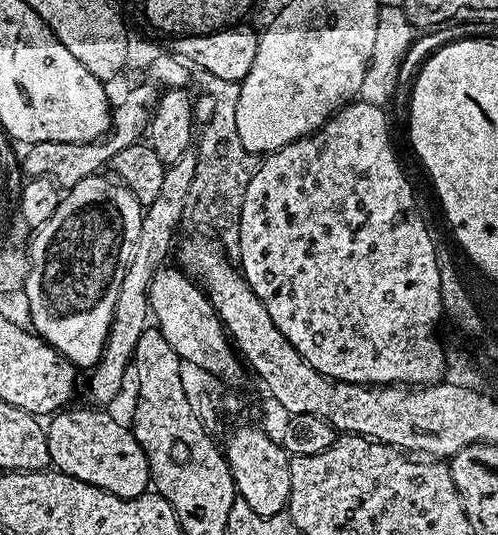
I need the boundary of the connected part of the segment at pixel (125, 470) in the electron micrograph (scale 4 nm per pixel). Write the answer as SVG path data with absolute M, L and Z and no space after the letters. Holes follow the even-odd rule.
M100 408L73 409L52 415L47 425L49 460L60 472L91 483L117 497L137 497L150 488L149 464L128 424L120 425ZM101 412L101 413L100 413ZM51 422L51 423L50 423Z

